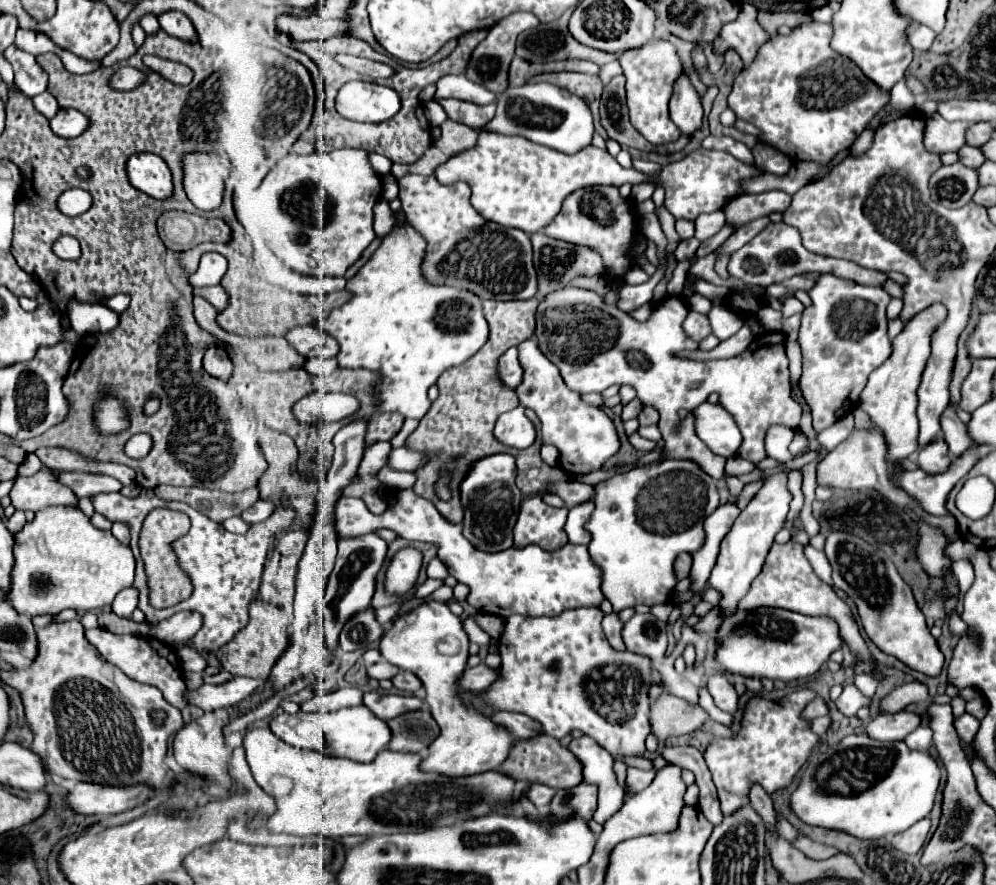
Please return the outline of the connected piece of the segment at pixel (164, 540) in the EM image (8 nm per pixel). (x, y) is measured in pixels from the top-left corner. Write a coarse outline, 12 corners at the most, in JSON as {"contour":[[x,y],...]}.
{"contour":[[152,510],[140,532],[150,604],[168,608],[190,597],[192,584],[170,542],[190,518]]}

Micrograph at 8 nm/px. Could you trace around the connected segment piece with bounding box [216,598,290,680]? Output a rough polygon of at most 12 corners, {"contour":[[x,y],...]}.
{"contour":[[258,598],[216,652],[232,676],[268,680],[286,648],[284,610]]}

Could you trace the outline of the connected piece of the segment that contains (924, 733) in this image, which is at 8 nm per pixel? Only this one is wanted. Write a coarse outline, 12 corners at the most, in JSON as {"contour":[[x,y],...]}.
{"contour":[[926,724],[908,734],[904,742],[912,750],[932,746],[932,730]]}

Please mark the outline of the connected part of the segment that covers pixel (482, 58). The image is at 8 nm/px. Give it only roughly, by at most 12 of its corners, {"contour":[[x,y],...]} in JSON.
{"contour":[[516,12],[474,48],[466,78],[494,94],[506,90],[520,32],[538,26]]}

